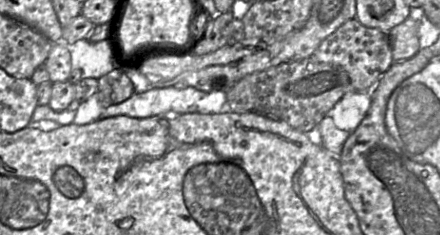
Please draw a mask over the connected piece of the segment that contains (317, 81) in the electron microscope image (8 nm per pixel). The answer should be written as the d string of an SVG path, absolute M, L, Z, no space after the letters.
M314 55L281 63L240 79L226 92L228 112L255 112L282 120L292 128L307 133L328 115L334 105L351 91L350 77L342 67L320 62Z

